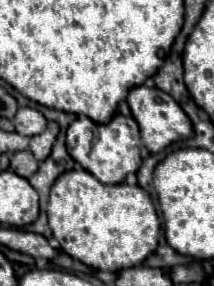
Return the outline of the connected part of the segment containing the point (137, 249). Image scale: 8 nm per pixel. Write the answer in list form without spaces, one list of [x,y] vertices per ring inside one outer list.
[[[85,170],[63,172],[47,204],[48,223],[59,248],[97,270],[119,270],[141,264],[157,248],[159,216],[151,196],[141,186],[101,184]]]

